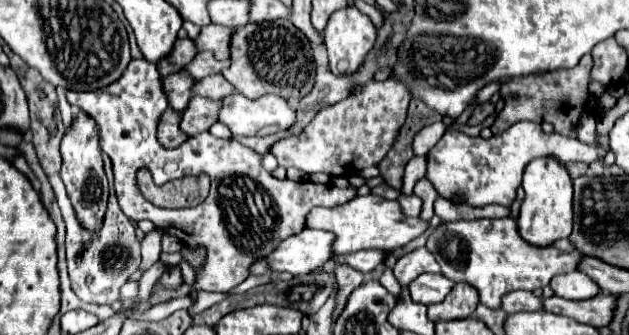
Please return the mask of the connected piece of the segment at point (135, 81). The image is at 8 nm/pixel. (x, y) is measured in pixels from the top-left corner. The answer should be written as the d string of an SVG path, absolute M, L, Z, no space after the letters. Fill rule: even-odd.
M143 58L131 60L129 66L123 72L123 78L119 82L107 86L107 88L101 88L101 90L95 90L95 92L71 92L69 90L67 92L67 102L71 106L79 108L81 112L85 112L87 116L91 116L97 122L99 146L113 162L115 190L117 190L119 206L125 212L125 216L131 218L131 220L137 220L137 222L139 220L151 220L163 232L179 230L179 232L173 232L173 236L183 240L185 246L193 248L193 250L205 248L205 252L207 252L205 254L205 264L201 264L195 272L195 284L193 286L183 284L183 288L179 288L179 292L167 292L167 288L163 288L159 292L153 292L151 306L173 300L173 298L179 298L179 296L189 296L189 294L199 292L199 290L229 292L231 288L239 286L249 276L249 268L257 260L267 258L285 238L295 236L305 228L307 214L311 212L311 208L315 208L315 206L333 208L333 206L345 204L345 202L349 202L357 196L355 188L337 188L335 184L313 184L309 180L307 182L277 180L263 168L263 164L261 164L263 156L261 154L257 154L255 150L239 144L233 138L229 138L229 140L215 138L209 131L189 137L186 142L175 148L175 150L163 148L157 140L157 124L159 124L161 114L167 110L169 100L167 100L167 94L163 90L161 74L157 72L157 66L143 60ZM141 168L147 168L153 174L155 180L173 180L173 178L179 178L179 176L197 176L197 174L205 172L211 178L211 192L209 192L207 200L201 202L195 208L185 208L185 210L157 208L149 200L145 200L141 190L137 188L137 172Z

